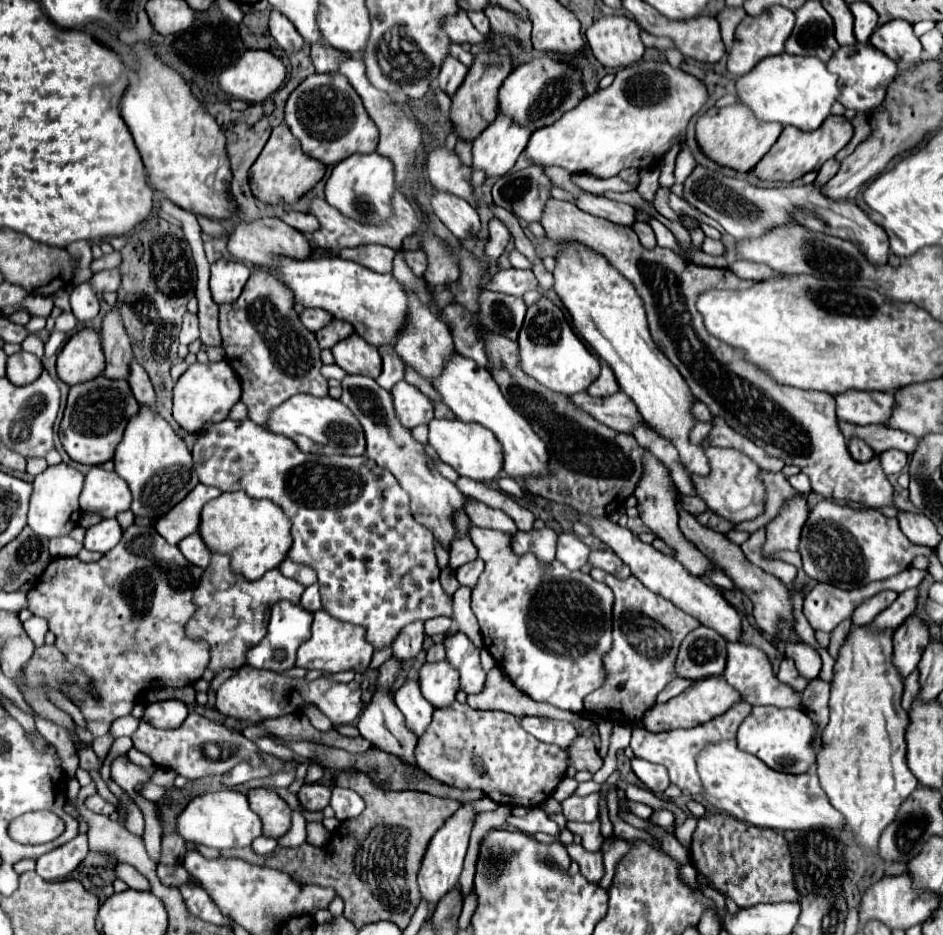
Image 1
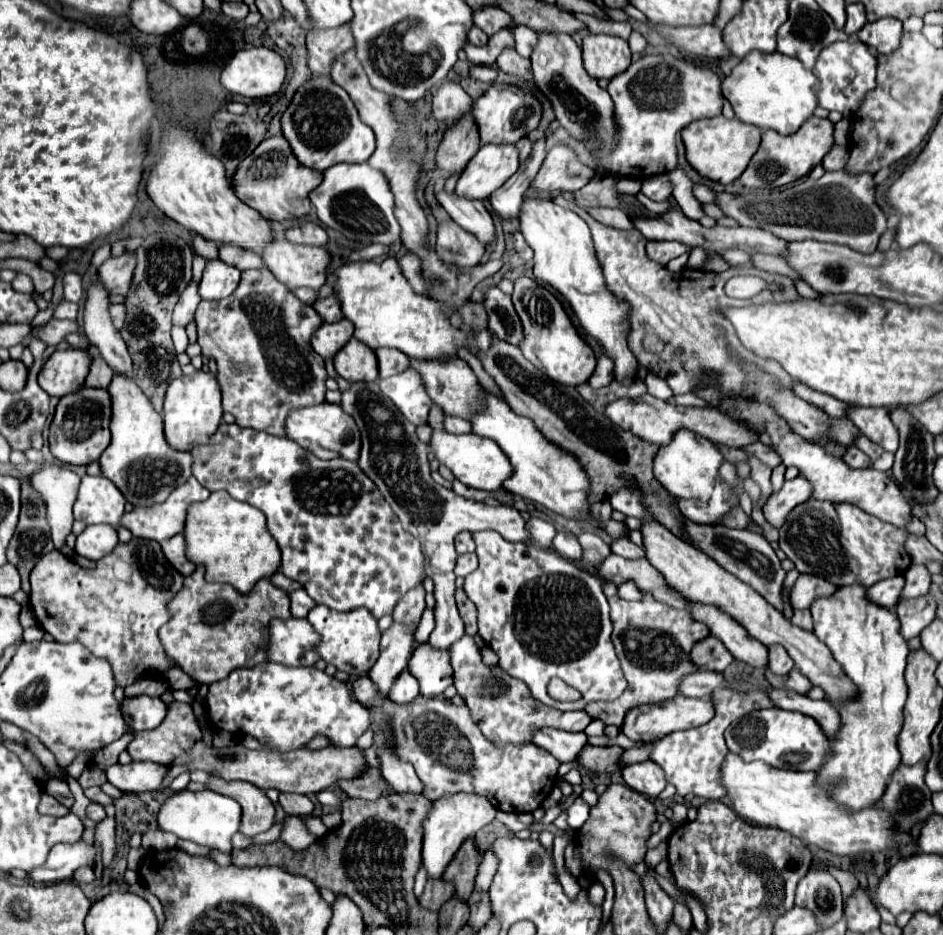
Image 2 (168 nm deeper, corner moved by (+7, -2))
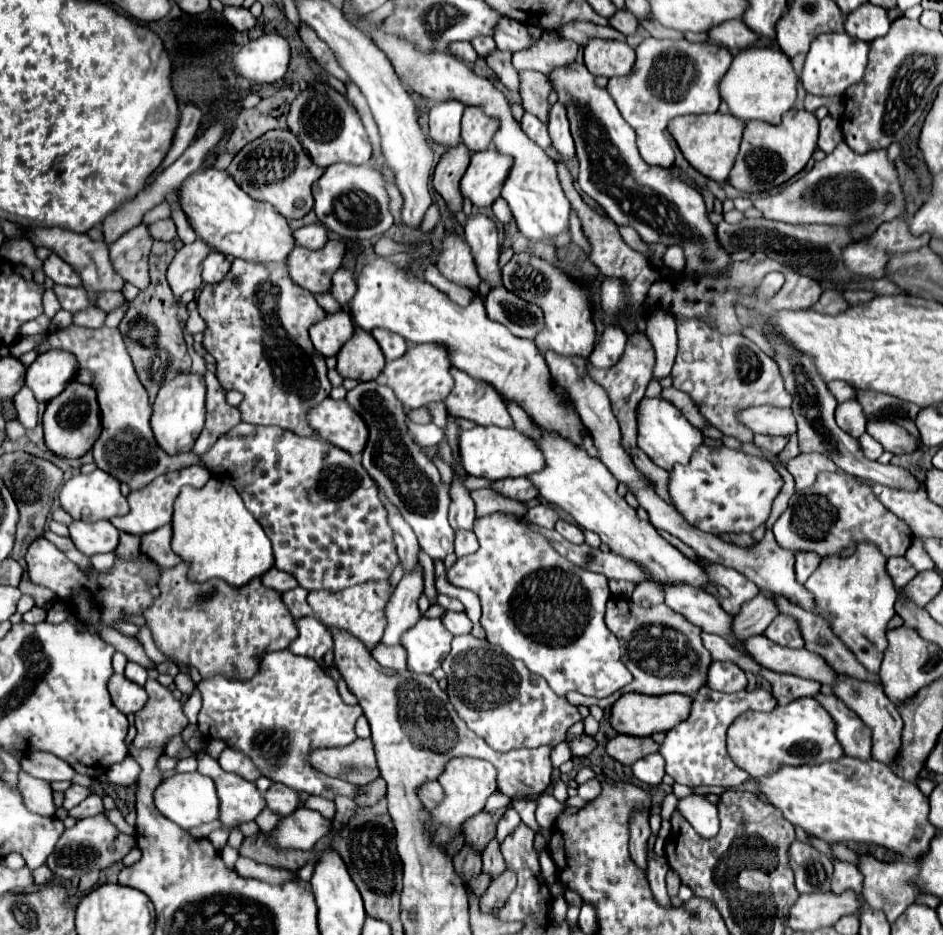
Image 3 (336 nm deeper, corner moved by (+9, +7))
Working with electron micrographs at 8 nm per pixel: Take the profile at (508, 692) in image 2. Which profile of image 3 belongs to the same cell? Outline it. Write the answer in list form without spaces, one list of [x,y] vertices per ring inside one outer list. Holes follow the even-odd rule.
[[[471,634],[453,638],[451,652],[443,660],[443,670],[449,680],[449,700],[457,708],[461,720],[499,752],[537,748],[543,744],[557,746],[563,742],[567,730],[583,720],[575,706],[557,696],[545,680],[533,676],[525,664],[515,660],[513,666],[513,660],[505,656],[501,648]]]

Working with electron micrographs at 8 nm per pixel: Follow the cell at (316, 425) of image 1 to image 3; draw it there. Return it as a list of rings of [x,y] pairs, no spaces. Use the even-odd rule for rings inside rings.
[[[325,398],[307,412],[307,424],[321,436],[321,440],[343,448],[353,456],[365,448],[365,422],[357,416],[357,412],[353,412],[353,408],[349,408],[345,400]]]

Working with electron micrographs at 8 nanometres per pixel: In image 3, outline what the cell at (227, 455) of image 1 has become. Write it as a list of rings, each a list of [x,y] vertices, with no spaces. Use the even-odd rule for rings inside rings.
[[[237,424],[235,428],[231,428],[229,432],[225,432],[223,436],[219,436],[219,440],[213,444],[213,448],[205,454],[199,456],[201,462],[205,464],[205,468],[209,470],[209,474],[221,482],[231,484],[241,496],[243,502],[247,506],[247,510],[261,522],[263,530],[267,532],[271,544],[273,544],[273,556],[275,556],[275,568],[285,570],[289,574],[293,574],[299,582],[299,586],[303,586],[305,590],[331,590],[331,592],[339,592],[363,582],[377,582],[377,580],[387,580],[391,576],[391,572],[397,568],[399,564],[399,556],[397,556],[397,546],[393,540],[393,530],[387,522],[387,508],[379,498],[379,490],[377,484],[369,478],[369,474],[365,472],[365,468],[355,460],[353,456],[341,448],[335,448],[331,444],[325,444],[323,440],[317,438],[303,438],[297,436],[289,430],[281,430],[281,428],[269,428],[269,426],[257,426],[257,424]]]

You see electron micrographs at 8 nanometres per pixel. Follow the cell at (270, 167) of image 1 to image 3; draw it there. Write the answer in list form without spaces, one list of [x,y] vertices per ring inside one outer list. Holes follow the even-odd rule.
[[[269,130],[235,154],[227,172],[251,198],[269,202],[287,220],[303,218],[313,208],[311,186],[321,178],[323,170],[315,166],[303,152],[299,140],[289,130]]]

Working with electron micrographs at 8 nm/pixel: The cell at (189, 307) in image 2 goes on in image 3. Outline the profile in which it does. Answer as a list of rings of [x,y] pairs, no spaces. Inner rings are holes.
[[[197,238],[193,244],[183,246],[175,254],[175,258],[167,270],[167,282],[177,298],[183,296],[187,290],[193,290],[193,292],[201,290],[201,286],[203,286],[201,262],[209,252],[211,252],[211,248],[201,238]]]

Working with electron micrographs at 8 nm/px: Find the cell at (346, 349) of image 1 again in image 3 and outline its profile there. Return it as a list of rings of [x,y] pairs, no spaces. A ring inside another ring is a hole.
[[[359,328],[345,342],[345,346],[337,354],[337,372],[343,378],[355,380],[375,380],[385,366],[385,358],[381,356],[381,348],[369,332],[361,332]]]

